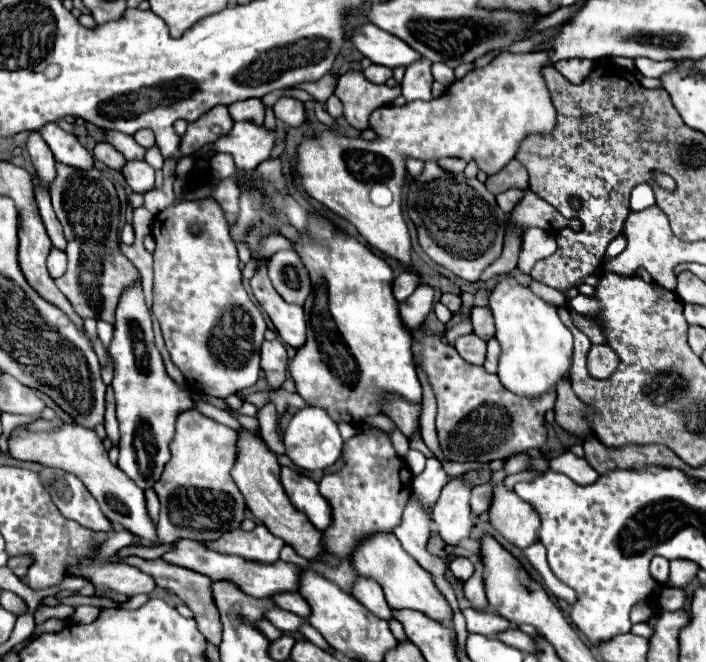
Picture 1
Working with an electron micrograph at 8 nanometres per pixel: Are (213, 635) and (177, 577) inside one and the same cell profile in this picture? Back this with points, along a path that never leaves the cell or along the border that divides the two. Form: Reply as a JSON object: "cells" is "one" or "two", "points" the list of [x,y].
{"cells":"one","points":[[185,581]]}

